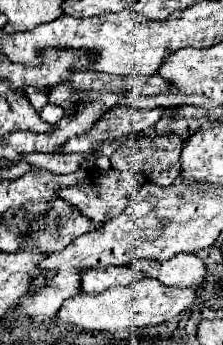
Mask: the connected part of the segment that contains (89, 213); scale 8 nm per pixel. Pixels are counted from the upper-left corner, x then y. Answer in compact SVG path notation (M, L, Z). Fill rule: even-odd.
M96 167L88 169L86 181L80 181L78 185L72 187L62 187L58 189L58 197L64 199L70 207L80 211L84 217L88 217L92 223L106 223L108 219L116 217L126 209L126 201L130 199L130 193L136 193L142 183L146 183L144 173L138 171L118 171L110 167L108 171L100 171Z

